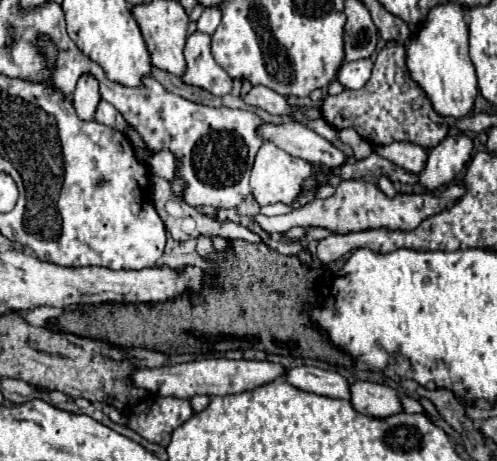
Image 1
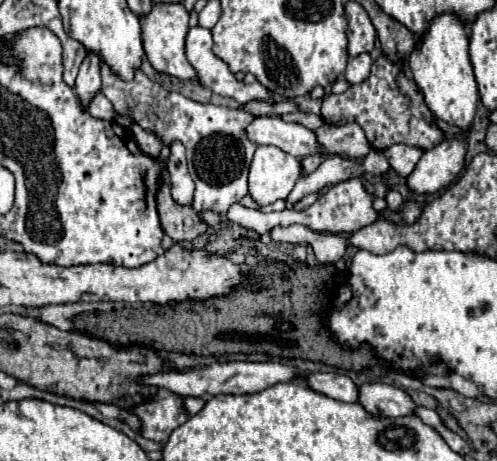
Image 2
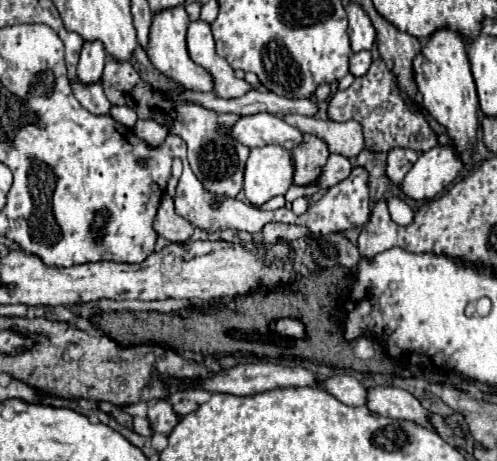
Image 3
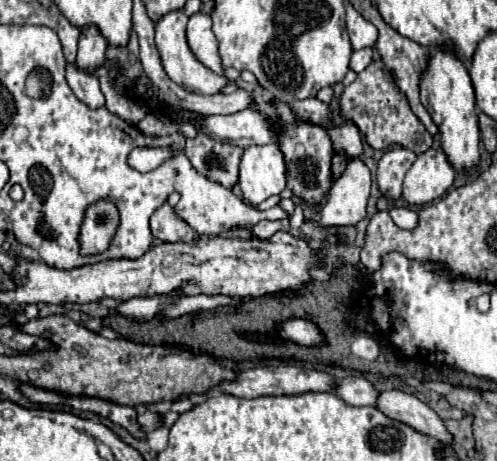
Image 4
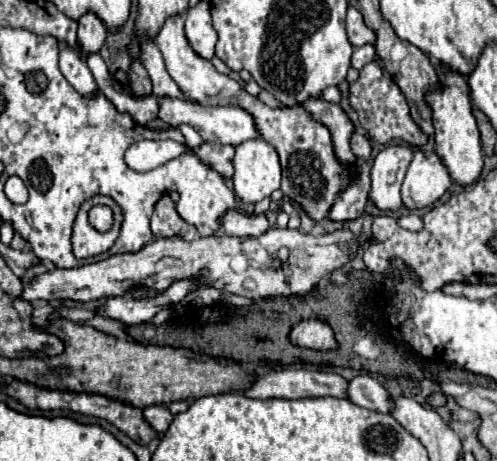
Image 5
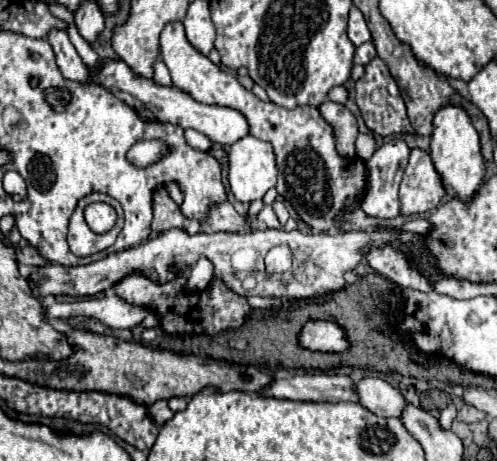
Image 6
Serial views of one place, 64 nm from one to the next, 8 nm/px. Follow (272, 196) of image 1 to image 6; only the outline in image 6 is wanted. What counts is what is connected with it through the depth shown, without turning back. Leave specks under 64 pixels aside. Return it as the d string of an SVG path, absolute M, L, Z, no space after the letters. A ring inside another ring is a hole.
M244 136L244 140L230 146L228 158L230 192L236 200L250 204L276 186L276 156L268 142L254 136Z

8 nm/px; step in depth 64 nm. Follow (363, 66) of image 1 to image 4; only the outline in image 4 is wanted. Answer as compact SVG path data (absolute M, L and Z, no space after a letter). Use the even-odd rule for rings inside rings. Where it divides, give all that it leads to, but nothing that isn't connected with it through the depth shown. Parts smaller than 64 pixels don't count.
M362 48L362 50L356 50L356 52L352 54L350 68L360 74L370 62L372 62L372 48Z

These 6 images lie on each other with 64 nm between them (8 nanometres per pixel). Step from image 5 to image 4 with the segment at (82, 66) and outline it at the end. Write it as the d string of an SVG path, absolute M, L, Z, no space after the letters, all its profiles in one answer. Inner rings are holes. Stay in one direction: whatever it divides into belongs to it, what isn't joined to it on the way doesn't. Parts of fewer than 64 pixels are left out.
M66 64L66 80L68 80L68 86L72 88L74 96L80 102L84 102L88 108L96 110L96 108L102 108L106 104L98 78L80 72L76 68L76 64Z

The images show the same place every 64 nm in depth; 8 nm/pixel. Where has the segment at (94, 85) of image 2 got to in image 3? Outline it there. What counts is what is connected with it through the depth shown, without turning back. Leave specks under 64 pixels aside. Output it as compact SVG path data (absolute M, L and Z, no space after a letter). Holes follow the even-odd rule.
M84 42L84 48L80 52L80 62L78 62L78 82L84 86L96 84L102 78L102 70L104 70L104 62L106 62L106 52L102 48L100 42Z

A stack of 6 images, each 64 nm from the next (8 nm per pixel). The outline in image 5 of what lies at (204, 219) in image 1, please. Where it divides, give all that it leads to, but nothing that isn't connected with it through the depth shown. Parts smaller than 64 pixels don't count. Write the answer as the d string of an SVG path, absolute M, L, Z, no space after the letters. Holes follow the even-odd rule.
M168 196L160 198L160 202L156 204L150 224L152 224L152 232L154 232L156 238L178 236L182 240L192 240L194 234L196 234L196 230L178 216L176 206Z

